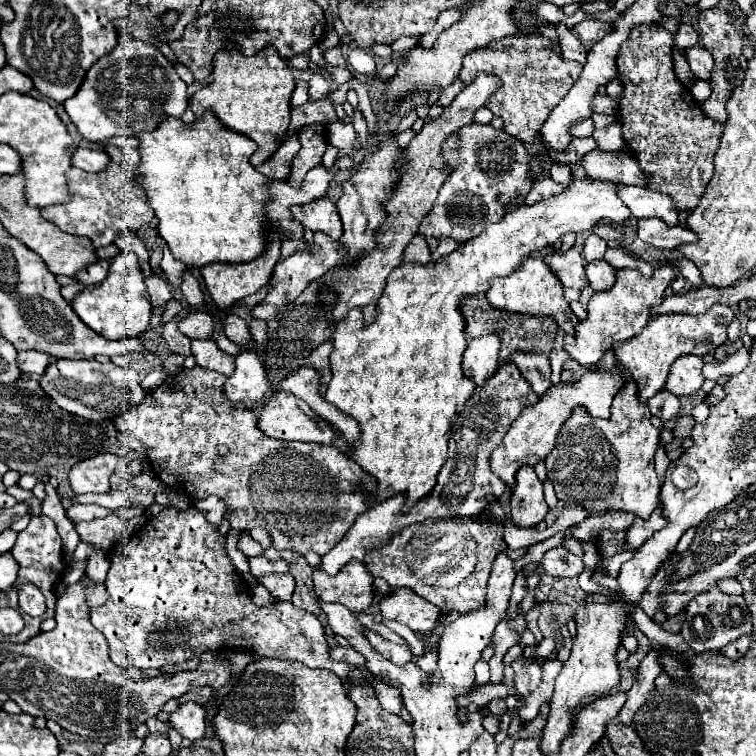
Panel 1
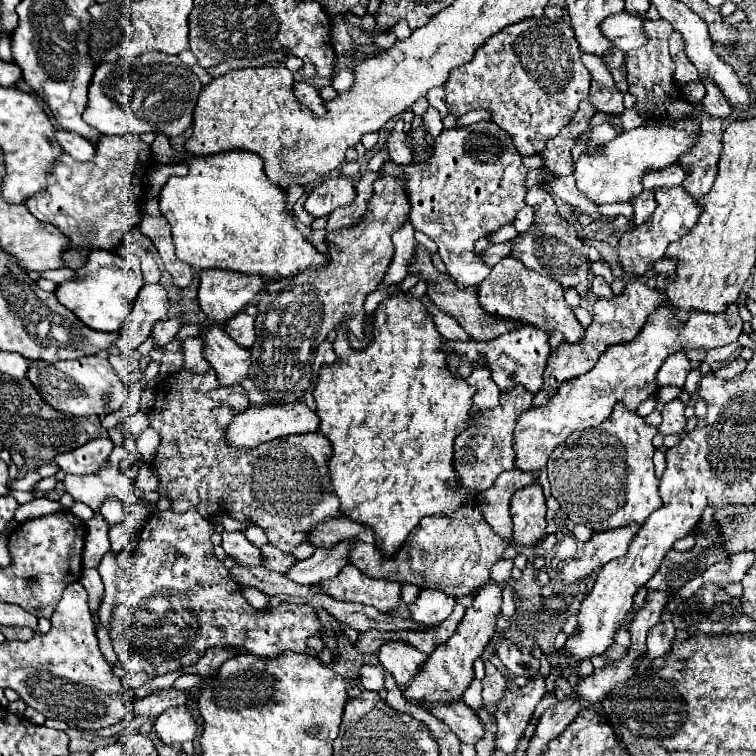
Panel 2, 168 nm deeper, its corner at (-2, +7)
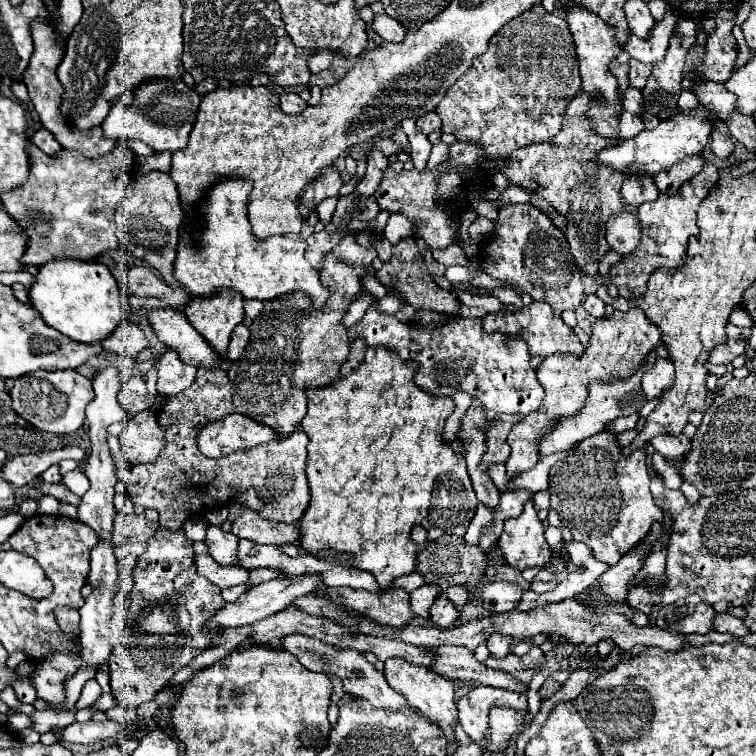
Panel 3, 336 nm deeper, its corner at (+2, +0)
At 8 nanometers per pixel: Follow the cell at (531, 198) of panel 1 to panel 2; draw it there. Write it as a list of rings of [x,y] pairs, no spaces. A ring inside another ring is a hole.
[[[537,185],[527,191],[525,203],[535,209],[535,223],[529,227],[527,233],[519,233],[515,239],[511,239],[513,247],[509,257],[519,259],[531,271],[555,279],[563,289],[575,289],[579,297],[585,297],[591,283],[591,261],[585,255],[585,245],[579,239],[575,227],[563,221],[553,195],[545,189],[539,189]]]

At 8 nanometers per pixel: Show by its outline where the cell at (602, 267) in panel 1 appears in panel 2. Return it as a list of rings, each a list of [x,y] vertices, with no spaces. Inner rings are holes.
[[[593,277],[593,281],[591,281],[591,291],[593,291],[597,297],[603,297],[603,299],[613,297],[611,287],[609,287],[609,283],[607,283],[603,277]]]

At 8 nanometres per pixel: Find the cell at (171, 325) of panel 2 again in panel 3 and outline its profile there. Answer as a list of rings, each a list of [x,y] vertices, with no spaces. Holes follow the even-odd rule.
[[[125,320],[121,322],[121,326],[117,326],[111,338],[105,338],[101,342],[101,346],[105,350],[119,352],[121,356],[137,356],[141,350],[149,348],[149,338],[137,324],[133,324],[131,320]]]

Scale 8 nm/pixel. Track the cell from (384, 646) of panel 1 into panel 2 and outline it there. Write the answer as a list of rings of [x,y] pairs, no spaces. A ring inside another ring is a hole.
[[[387,641],[379,649],[379,663],[395,677],[399,687],[407,687],[417,671],[423,667],[427,655],[403,641]]]

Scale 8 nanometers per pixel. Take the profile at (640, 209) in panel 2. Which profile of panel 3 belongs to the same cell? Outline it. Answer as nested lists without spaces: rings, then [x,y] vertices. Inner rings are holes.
[[[637,174],[631,178],[625,178],[623,188],[621,188],[623,200],[635,208],[639,208],[643,202],[655,201],[660,192],[653,184],[653,178],[647,174]],[[653,194],[653,196],[651,196]]]

